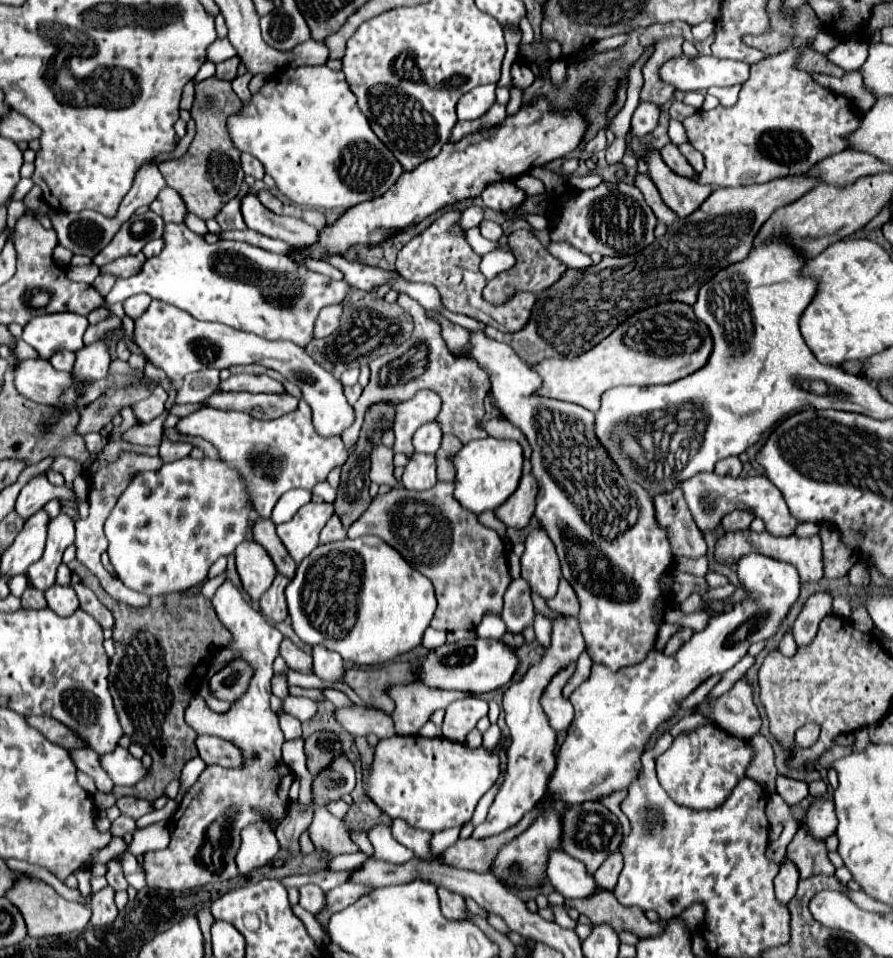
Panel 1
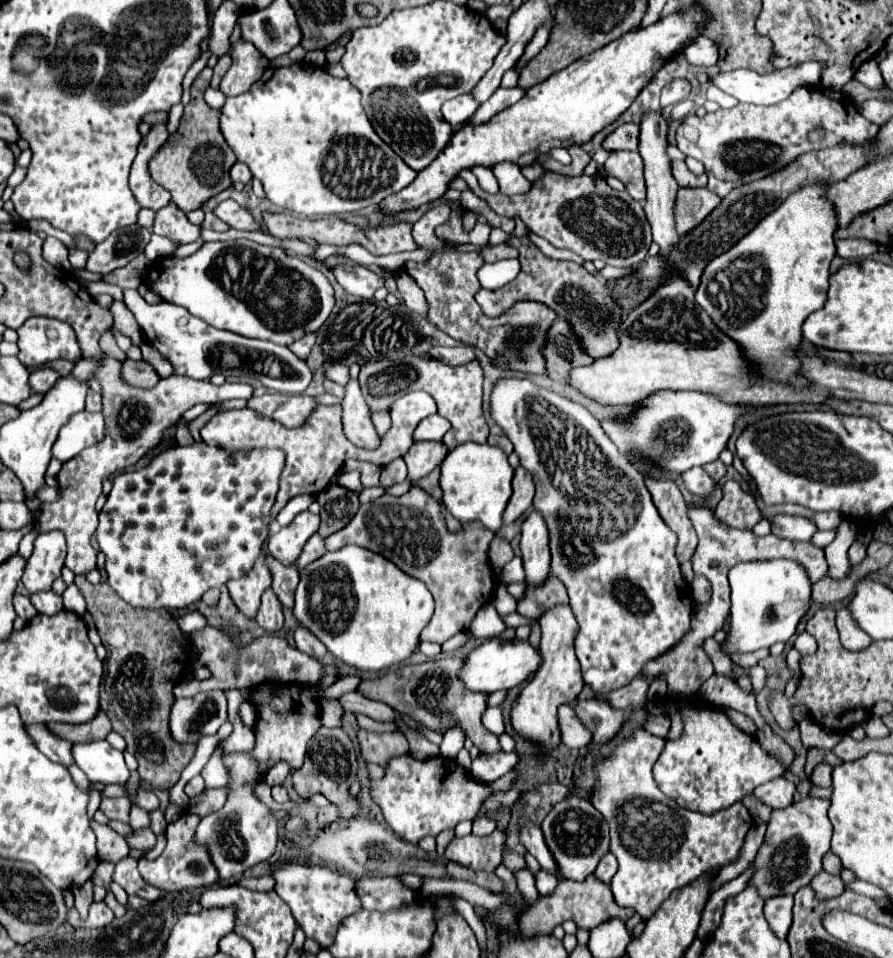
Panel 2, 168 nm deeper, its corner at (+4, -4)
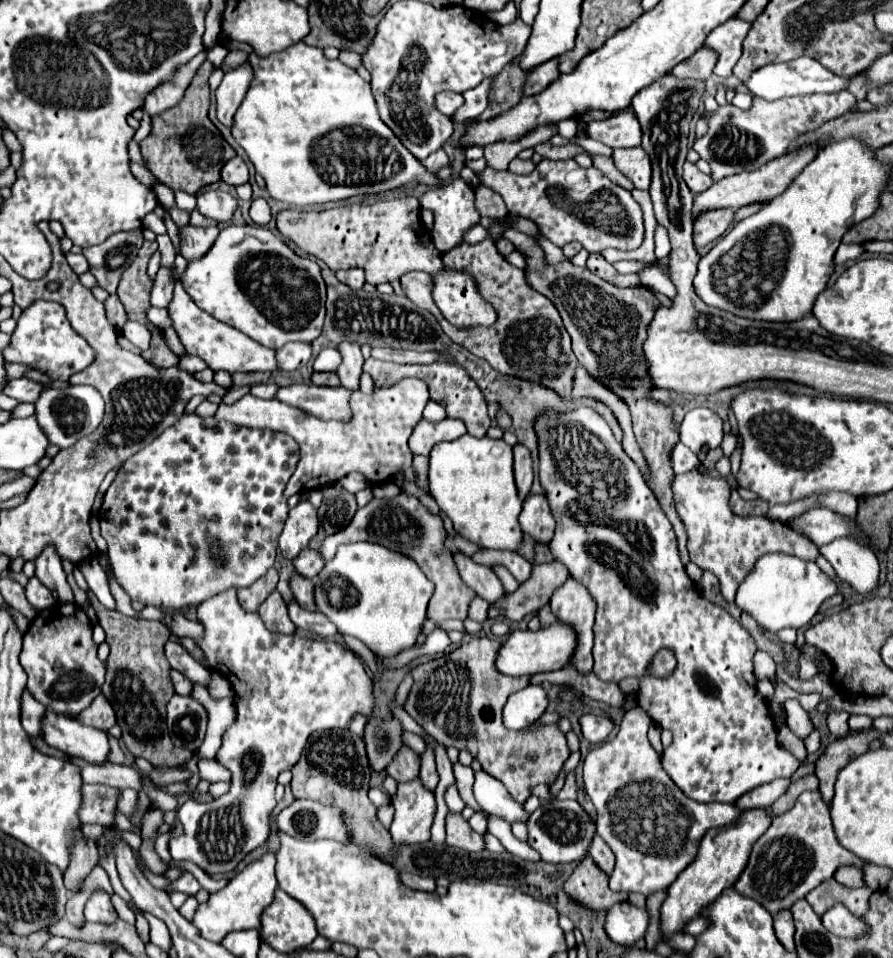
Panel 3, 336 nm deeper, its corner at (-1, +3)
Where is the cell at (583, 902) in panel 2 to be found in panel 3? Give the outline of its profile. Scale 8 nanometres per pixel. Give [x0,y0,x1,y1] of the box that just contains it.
[565,856,627,912]

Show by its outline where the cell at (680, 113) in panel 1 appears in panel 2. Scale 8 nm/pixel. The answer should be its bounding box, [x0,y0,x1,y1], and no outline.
[660,79,690,107]

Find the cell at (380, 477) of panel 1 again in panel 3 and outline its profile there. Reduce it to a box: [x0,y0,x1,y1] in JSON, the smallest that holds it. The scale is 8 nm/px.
[337,342,363,390]

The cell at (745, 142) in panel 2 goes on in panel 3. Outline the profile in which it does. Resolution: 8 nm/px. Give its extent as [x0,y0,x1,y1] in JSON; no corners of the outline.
[693,90,855,182]

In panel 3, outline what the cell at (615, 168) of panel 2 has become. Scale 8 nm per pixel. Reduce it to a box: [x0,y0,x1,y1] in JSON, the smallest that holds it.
[613,148,651,190]

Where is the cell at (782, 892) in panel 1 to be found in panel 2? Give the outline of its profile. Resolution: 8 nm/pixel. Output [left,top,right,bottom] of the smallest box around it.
[764,895,794,939]

